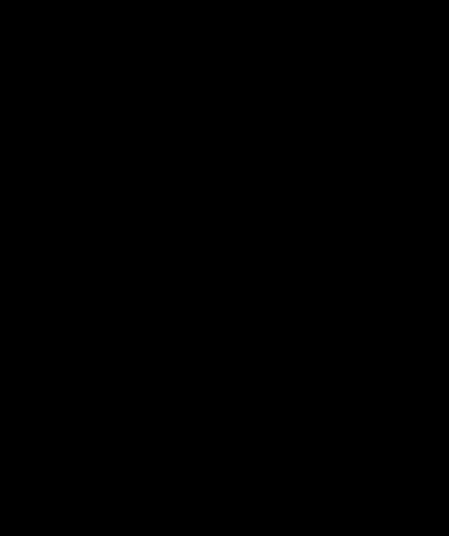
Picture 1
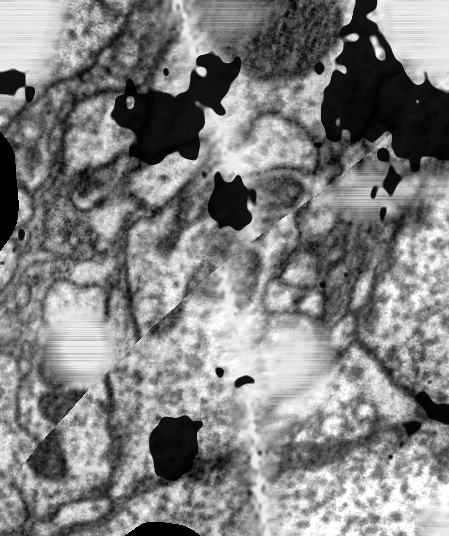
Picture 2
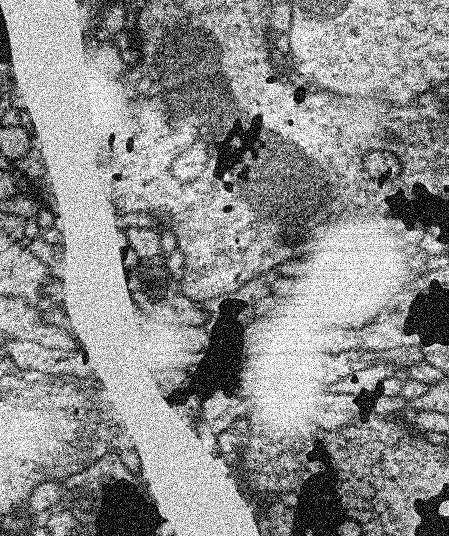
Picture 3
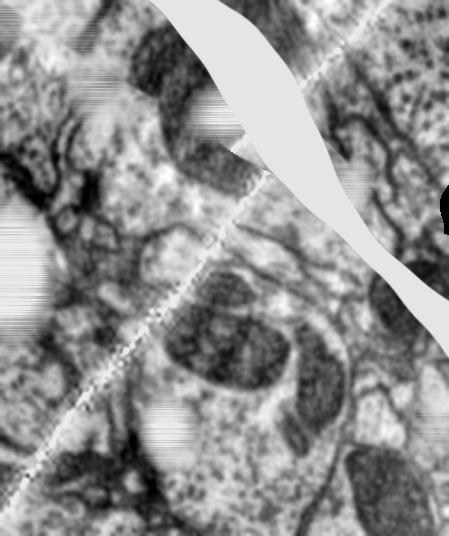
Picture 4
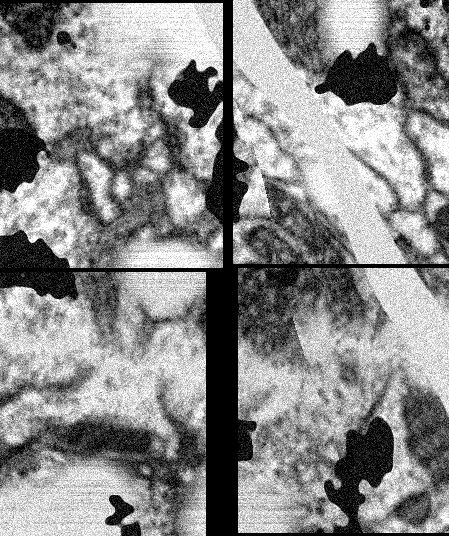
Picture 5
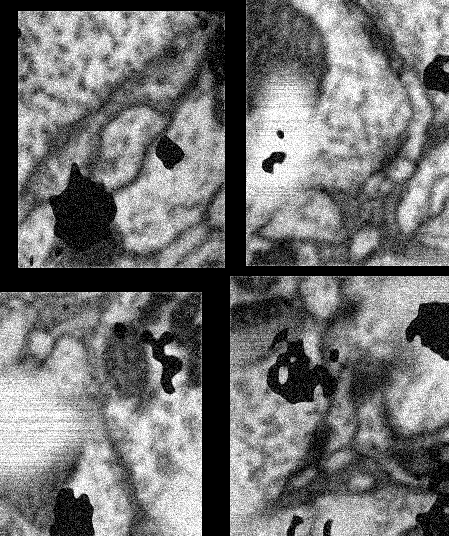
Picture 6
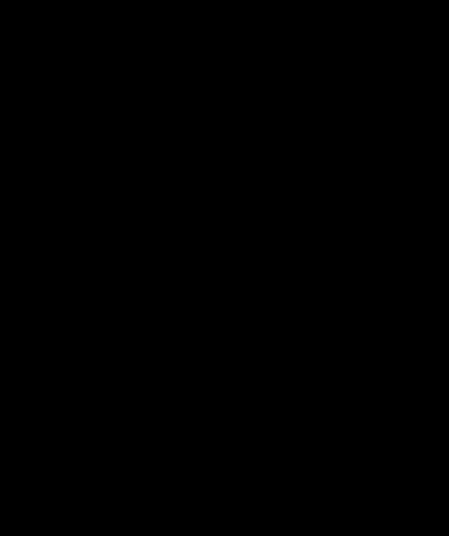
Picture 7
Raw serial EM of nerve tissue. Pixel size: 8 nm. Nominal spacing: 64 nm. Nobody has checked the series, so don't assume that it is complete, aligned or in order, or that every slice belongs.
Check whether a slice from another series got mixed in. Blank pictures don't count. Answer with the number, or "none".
3

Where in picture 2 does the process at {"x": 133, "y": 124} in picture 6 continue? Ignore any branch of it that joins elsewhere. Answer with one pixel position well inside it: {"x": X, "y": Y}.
{"x": 99, "y": 130}

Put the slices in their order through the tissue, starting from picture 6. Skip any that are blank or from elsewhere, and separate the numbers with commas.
6, 4, 5, 2

